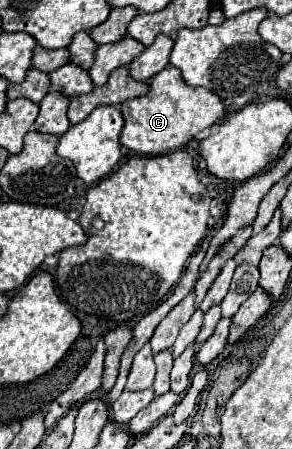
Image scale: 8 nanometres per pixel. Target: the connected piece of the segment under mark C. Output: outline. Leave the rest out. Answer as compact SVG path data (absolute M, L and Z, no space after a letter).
M169 66L155 74L155 78L151 80L151 90L145 96L123 102L121 114L125 118L125 126L121 142L123 146L141 154L169 154L185 146L201 130L217 124L225 116L225 112L227 108L217 94L205 88L193 88L185 84L181 72L175 66Z

